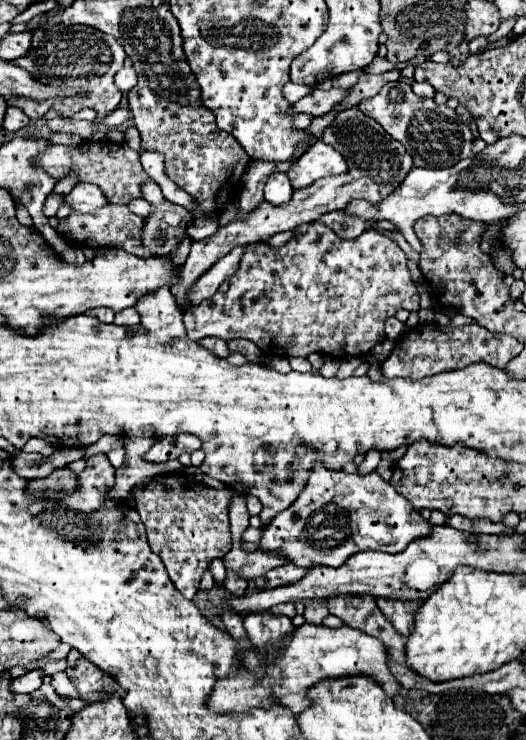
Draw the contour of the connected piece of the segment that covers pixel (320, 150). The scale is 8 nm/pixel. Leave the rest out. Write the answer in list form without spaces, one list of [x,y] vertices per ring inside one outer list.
[[[318,141],[296,163],[292,163],[288,177],[290,177],[292,187],[300,189],[300,187],[312,185],[316,179],[340,175],[346,171],[348,167],[346,167],[344,157],[330,145]]]

